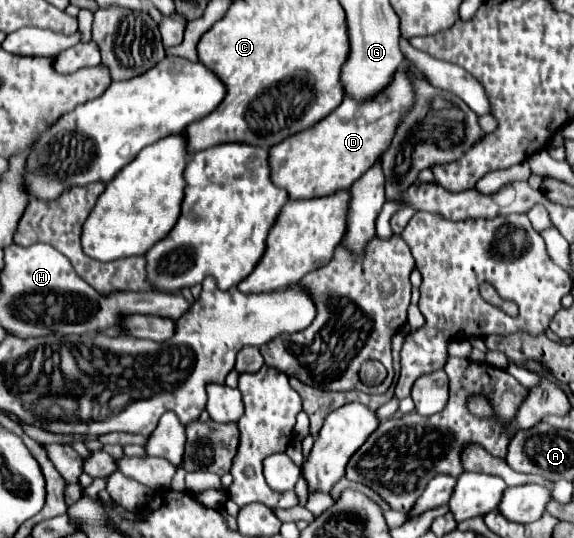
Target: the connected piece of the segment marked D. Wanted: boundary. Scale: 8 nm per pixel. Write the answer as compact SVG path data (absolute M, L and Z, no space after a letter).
M402 69L396 71L394 81L386 87L386 91L378 93L370 103L344 99L340 107L314 127L300 131L298 135L290 135L282 143L270 147L268 165L272 183L286 189L290 199L314 199L348 189L386 151L398 127L402 107L406 107L410 99L410 81Z

